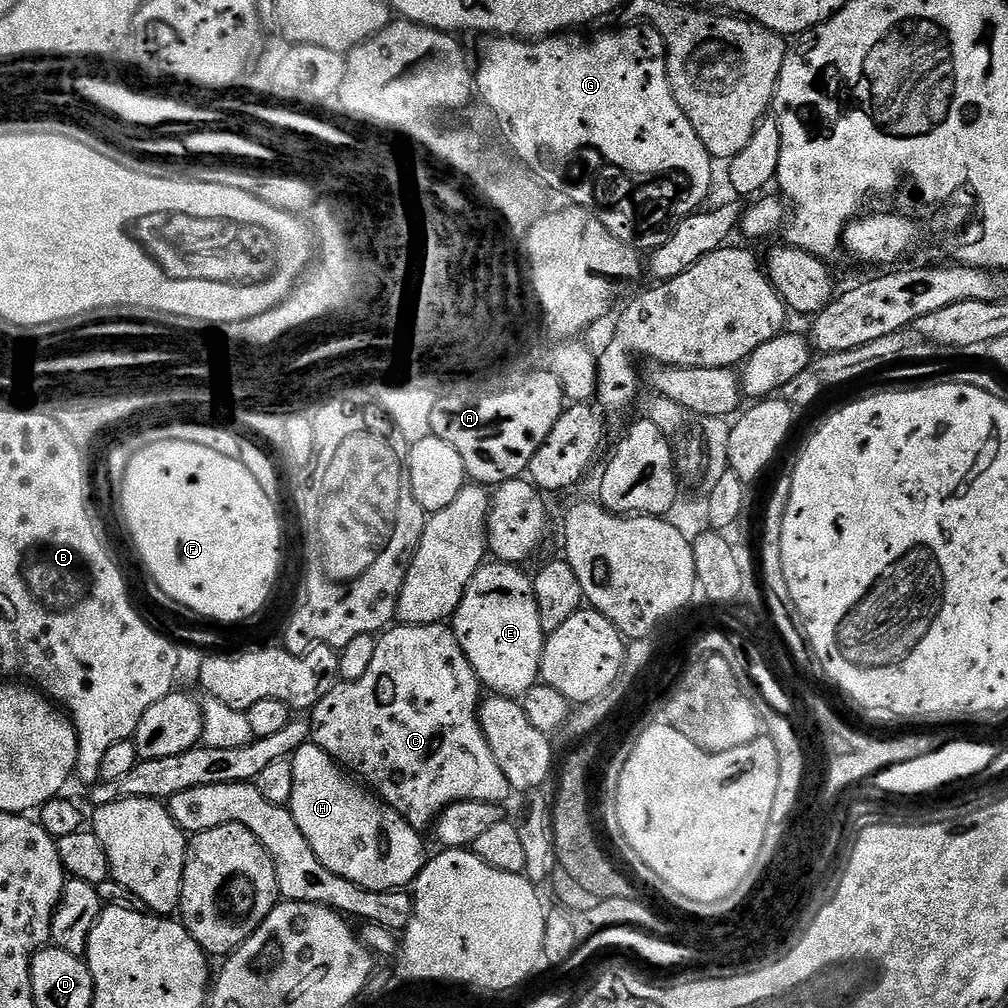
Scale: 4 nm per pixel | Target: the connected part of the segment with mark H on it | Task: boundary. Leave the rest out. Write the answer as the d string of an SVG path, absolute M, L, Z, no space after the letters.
M317 744L302 745L290 759L294 766L292 817L318 862L338 878L346 878L366 890L395 892L415 885L416 875L426 863L424 840L420 837L423 835L418 829L357 783Z

